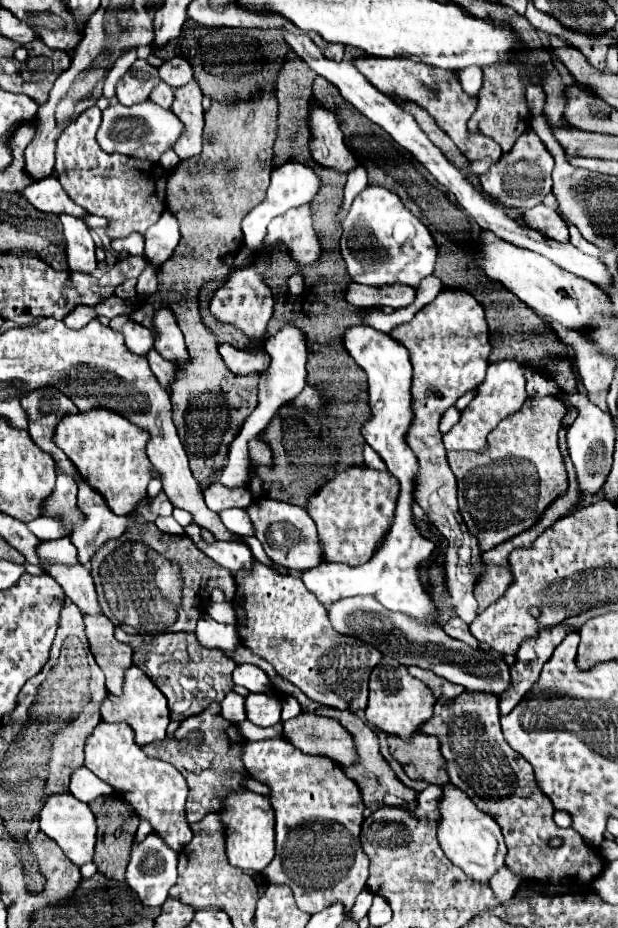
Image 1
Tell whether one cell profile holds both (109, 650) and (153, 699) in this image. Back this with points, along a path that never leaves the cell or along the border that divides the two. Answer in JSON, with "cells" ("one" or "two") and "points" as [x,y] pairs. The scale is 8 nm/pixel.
{"cells":"two","points":[[108,693],[117,696],[121,695],[124,684],[124,673],[126,673],[126,671],[129,668],[131,668],[132,665]]}

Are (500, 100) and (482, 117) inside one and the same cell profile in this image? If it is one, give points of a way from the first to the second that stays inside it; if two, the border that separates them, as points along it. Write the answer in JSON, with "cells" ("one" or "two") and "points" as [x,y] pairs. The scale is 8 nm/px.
{"cells":"one","points":[[493,107]]}

